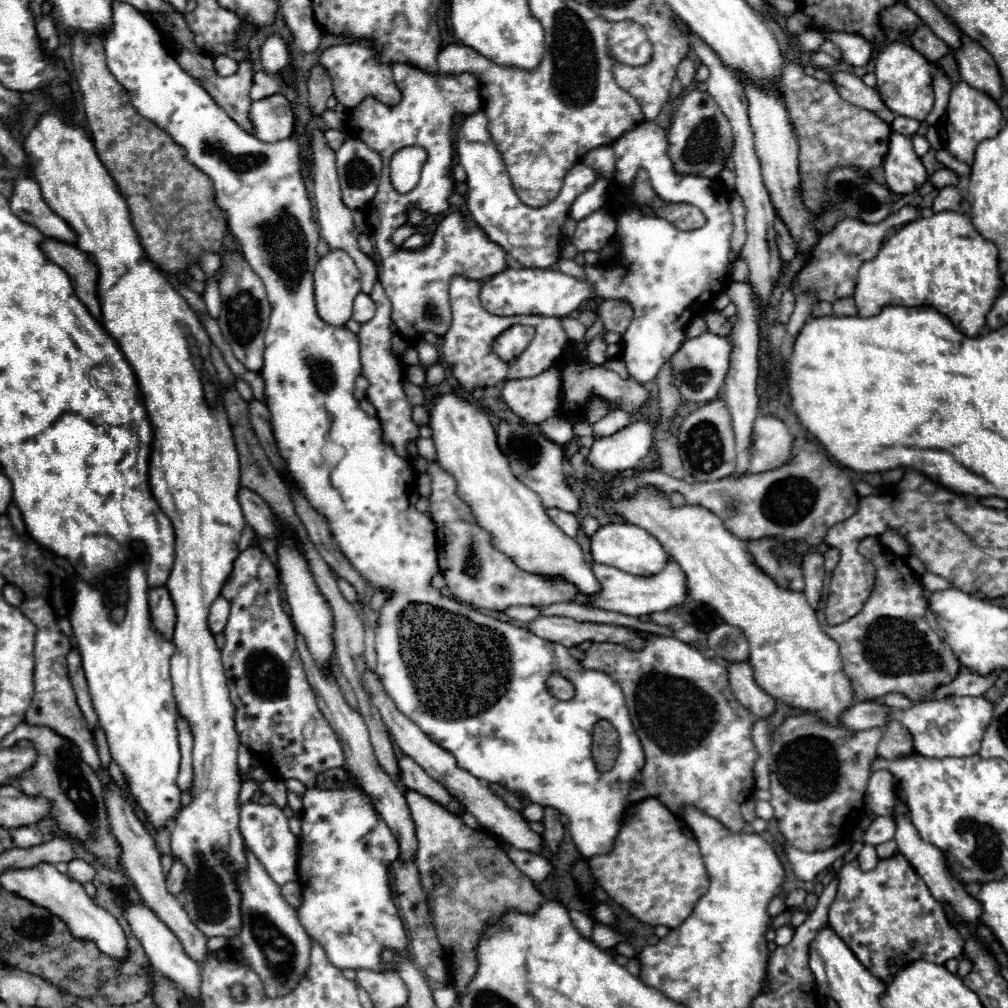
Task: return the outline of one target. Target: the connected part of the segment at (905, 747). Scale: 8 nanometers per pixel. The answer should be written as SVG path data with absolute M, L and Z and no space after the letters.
M891 720L885 726L885 734L877 746L877 754L881 758L901 758L909 756L913 752L913 736L907 728L901 726L901 722Z

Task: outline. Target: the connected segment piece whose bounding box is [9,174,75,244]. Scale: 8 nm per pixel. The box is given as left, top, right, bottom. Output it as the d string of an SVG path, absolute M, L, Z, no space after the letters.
M19 174L13 184L13 194L9 198L11 210L27 224L35 226L43 236L55 238L67 244L75 244L75 234L69 224L59 218L43 200L41 188L31 176Z

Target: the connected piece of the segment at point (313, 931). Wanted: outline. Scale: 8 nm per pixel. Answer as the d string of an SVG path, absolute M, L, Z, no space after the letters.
M353 776L345 788L309 788L303 796L303 830L299 836L299 884L303 888L303 904L297 910L299 920L307 934L319 942L337 968L345 970L375 970L389 972L397 970L393 964L385 964L381 960L381 952L385 948L393 948L393 952L407 954L407 934L403 922L399 918L397 906L391 900L389 866L399 858L397 838L391 834L387 824L379 820L379 812L373 808L369 796L361 792L361 786Z

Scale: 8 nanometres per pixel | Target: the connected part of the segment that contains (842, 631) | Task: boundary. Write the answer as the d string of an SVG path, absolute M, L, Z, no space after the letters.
M865 538L859 544L859 552L861 556L865 556L873 566L875 566L875 588L869 596L869 600L865 602L865 606L861 608L859 614L855 614L851 620L837 624L837 626L829 626L825 622L825 616L817 612L817 618L823 626L823 630L839 644L841 650L841 658L845 664L845 674L849 676L857 700L877 700L885 694L897 692L907 696L909 700L917 702L921 698L931 696L939 686L945 686L949 682L953 682L961 670L961 662L957 660L957 656L953 654L953 650L949 648L949 644L945 644L935 630L929 626L925 612L927 612L927 600L923 596L923 588L921 584L915 580L917 576L913 574L913 570L907 566L907 560L903 556L893 554L891 550L887 550L887 546L883 546L877 538Z

